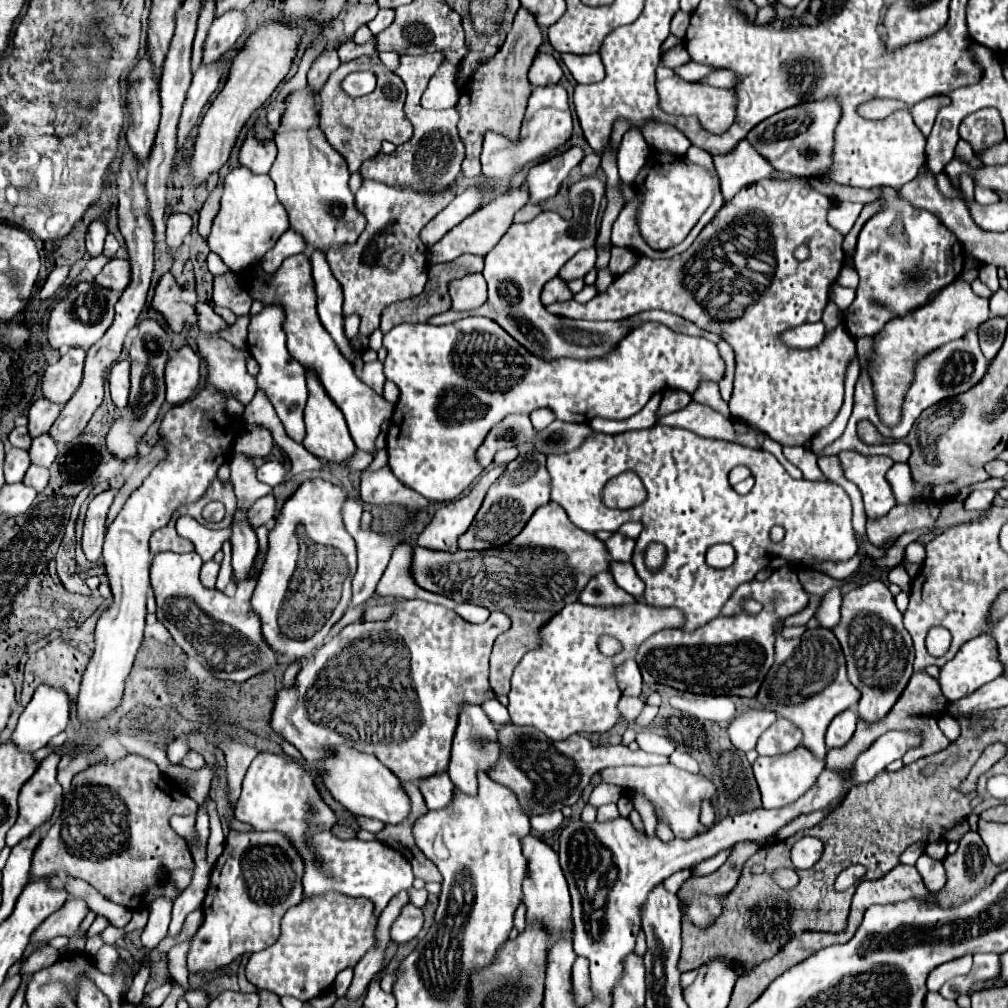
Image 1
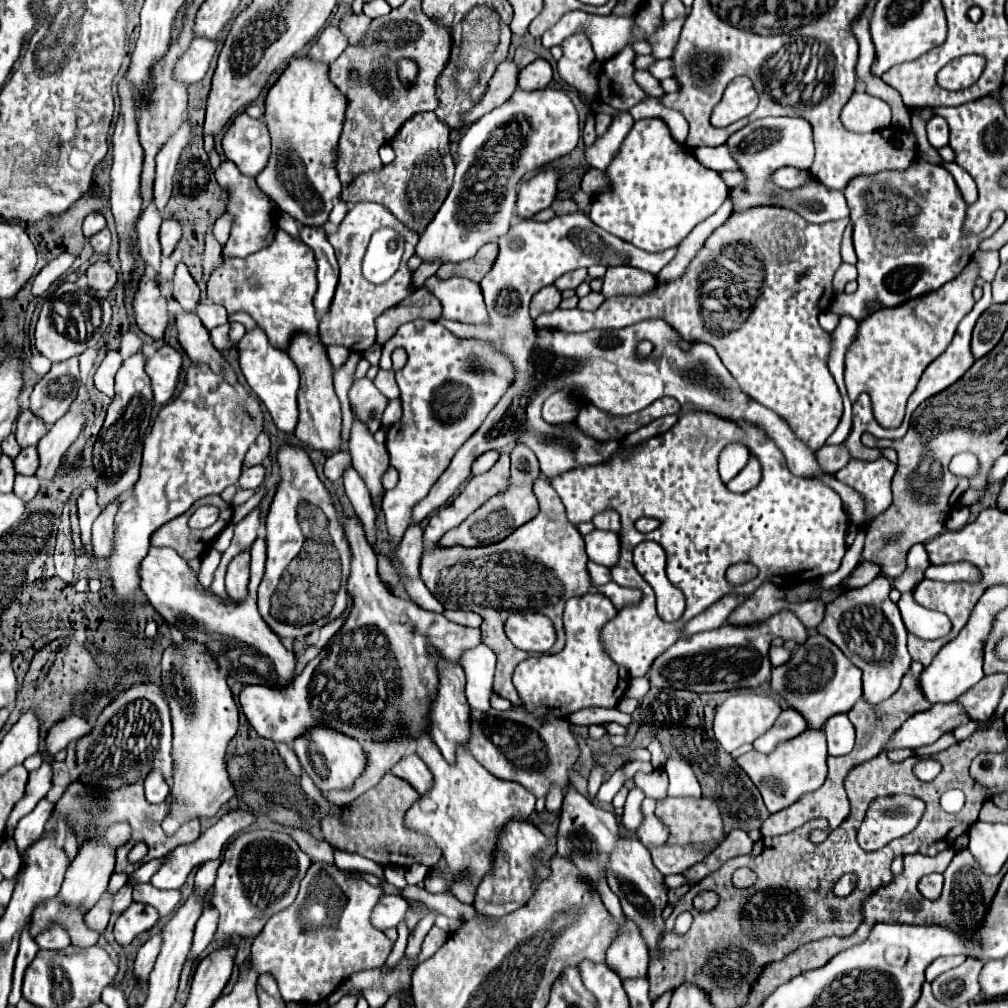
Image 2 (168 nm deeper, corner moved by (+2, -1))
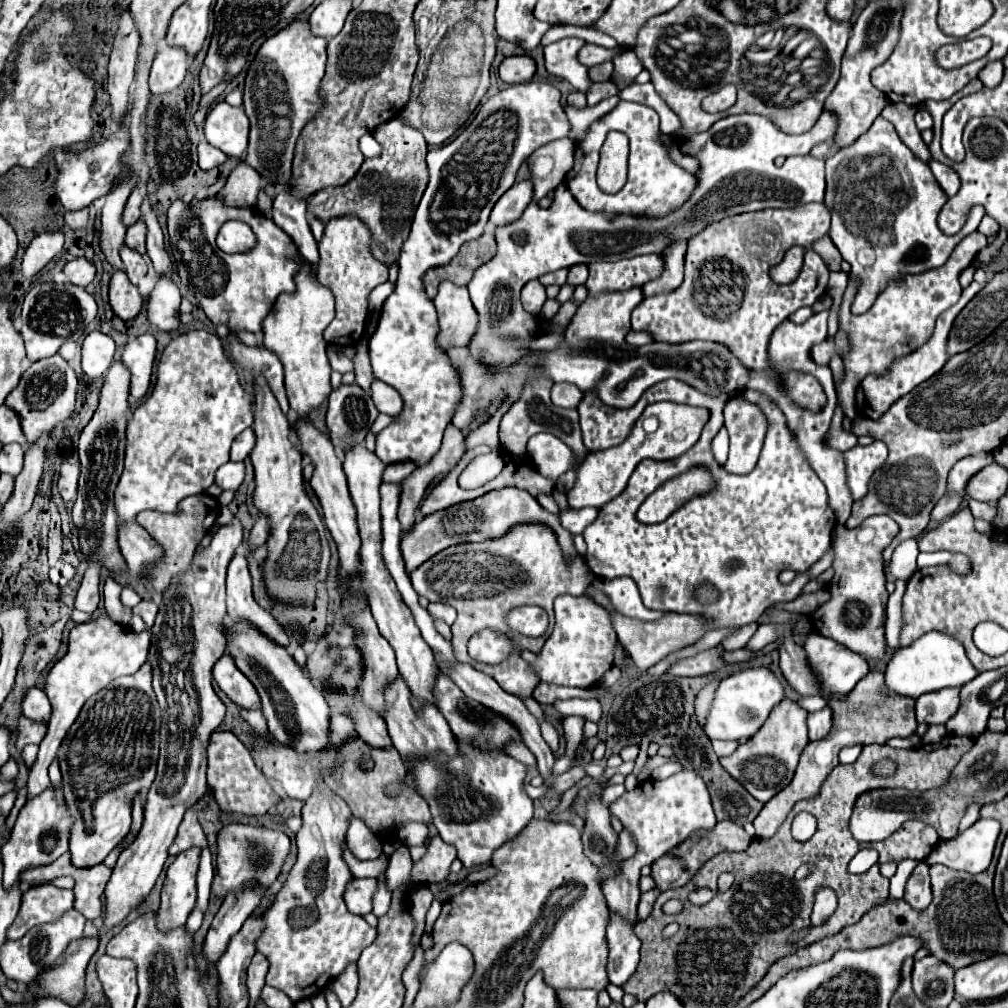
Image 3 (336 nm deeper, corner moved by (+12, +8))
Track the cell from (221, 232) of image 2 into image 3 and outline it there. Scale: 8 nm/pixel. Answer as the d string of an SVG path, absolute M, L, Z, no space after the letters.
M239 163L237 169L229 175L219 195L223 203L229 207L255 207L261 189L263 189L261 175L255 169L247 167L247 163Z

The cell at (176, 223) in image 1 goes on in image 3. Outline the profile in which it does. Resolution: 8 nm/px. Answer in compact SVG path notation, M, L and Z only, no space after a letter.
M137 221L135 225L131 225L127 229L127 237L125 237L125 243L135 247L139 253L145 253L147 247L145 247L145 239L147 239L147 225L143 221Z

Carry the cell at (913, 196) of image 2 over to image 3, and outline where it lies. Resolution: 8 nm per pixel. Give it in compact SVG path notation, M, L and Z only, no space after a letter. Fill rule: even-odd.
M877 117L875 123L867 133L863 133L853 145L843 147L833 157L825 159L827 167L827 191L825 191L825 205L831 209L831 229L829 235L835 243L835 247L841 251L843 259L851 265L851 277L857 281L857 293L851 305L851 311L855 315L865 313L871 309L875 299L881 291L887 289L887 283L891 279L903 277L903 275L917 275L927 269L937 269L945 265L957 243L967 237L969 233L977 231L981 219L985 217L985 207L973 207L969 213L969 219L965 227L957 235L945 235L937 225L937 215L941 207L947 201L947 193L937 183L933 171L925 161L921 161L897 135L893 123L885 121L883 117ZM851 191L849 199L843 195L843 209L837 209L837 193Z

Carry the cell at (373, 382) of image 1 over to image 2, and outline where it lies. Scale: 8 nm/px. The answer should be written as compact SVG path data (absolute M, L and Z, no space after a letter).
M361 378L353 382L349 390L349 402L351 402L353 414L363 424L367 424L371 434L375 434L381 428L383 410L389 400L375 388L375 384L369 378Z

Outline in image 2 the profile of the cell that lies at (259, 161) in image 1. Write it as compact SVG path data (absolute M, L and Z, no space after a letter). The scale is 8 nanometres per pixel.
M245 112L239 114L231 126L227 128L225 136L223 136L223 152L227 156L227 160L233 160L235 166L249 178L255 178L257 172L261 172L261 168L265 168L267 160L269 160L269 130L265 128L263 120L255 120L249 118Z

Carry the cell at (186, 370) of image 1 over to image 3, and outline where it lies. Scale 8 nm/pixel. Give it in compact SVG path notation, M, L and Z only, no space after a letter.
M151 333L135 337L125 345L123 363L131 371L131 395L135 399L145 397L149 391L155 355L157 355L157 339Z

